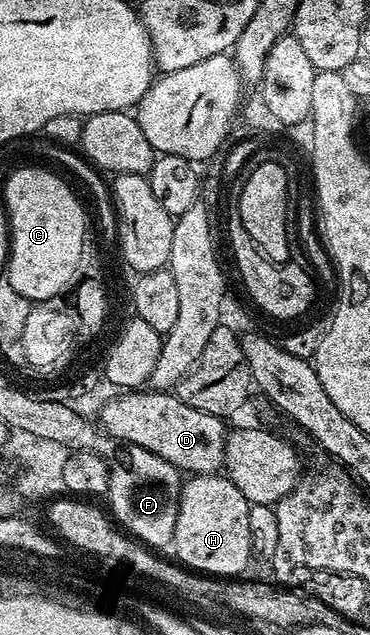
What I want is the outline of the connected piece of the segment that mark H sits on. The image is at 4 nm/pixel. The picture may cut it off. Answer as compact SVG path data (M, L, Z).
M196 473L187 476L182 482L182 491L178 495L178 514L176 515L176 531L174 532L174 539L172 542L172 550L174 549L173 556L177 558L179 562L185 568L191 571L197 571L202 575L213 575L219 579L234 579L246 569L246 564L252 561L252 554L250 551L250 536L248 535L248 511L250 510L250 502L244 499L244 495L240 495L240 491L236 491L236 487L228 478L224 475L219 475L218 473Z

